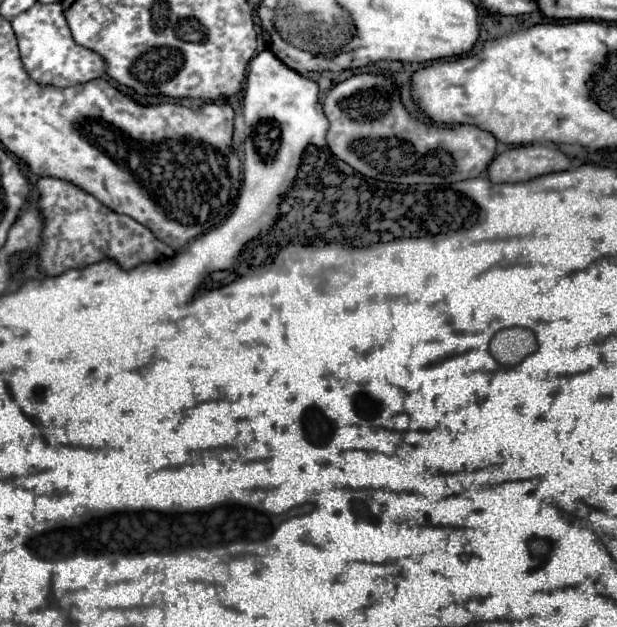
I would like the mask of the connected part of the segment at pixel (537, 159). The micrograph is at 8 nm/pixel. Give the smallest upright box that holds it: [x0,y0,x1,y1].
[488,145,570,183]

